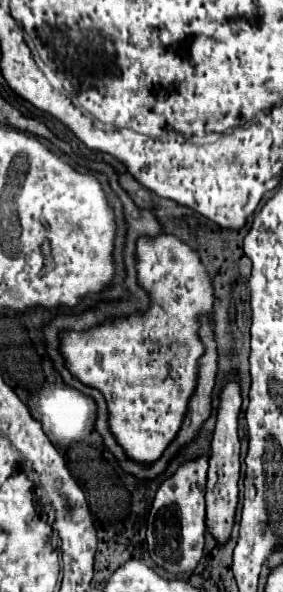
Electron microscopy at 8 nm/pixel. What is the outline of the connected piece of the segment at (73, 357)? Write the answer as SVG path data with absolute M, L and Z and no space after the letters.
M162 233L154 239L138 239L136 245L138 255L138 283L150 293L152 307L146 315L132 315L128 319L106 323L102 327L94 327L86 333L64 333L60 351L66 359L68 369L82 383L96 387L104 393L108 411L110 411L110 431L116 441L124 447L130 459L140 463L156 461L166 445L176 437L180 429L180 421L184 419L184 409L192 389L196 385L196 361L202 353L202 345L196 337L198 315L212 313L214 293L210 279L200 263L200 257L178 237Z

